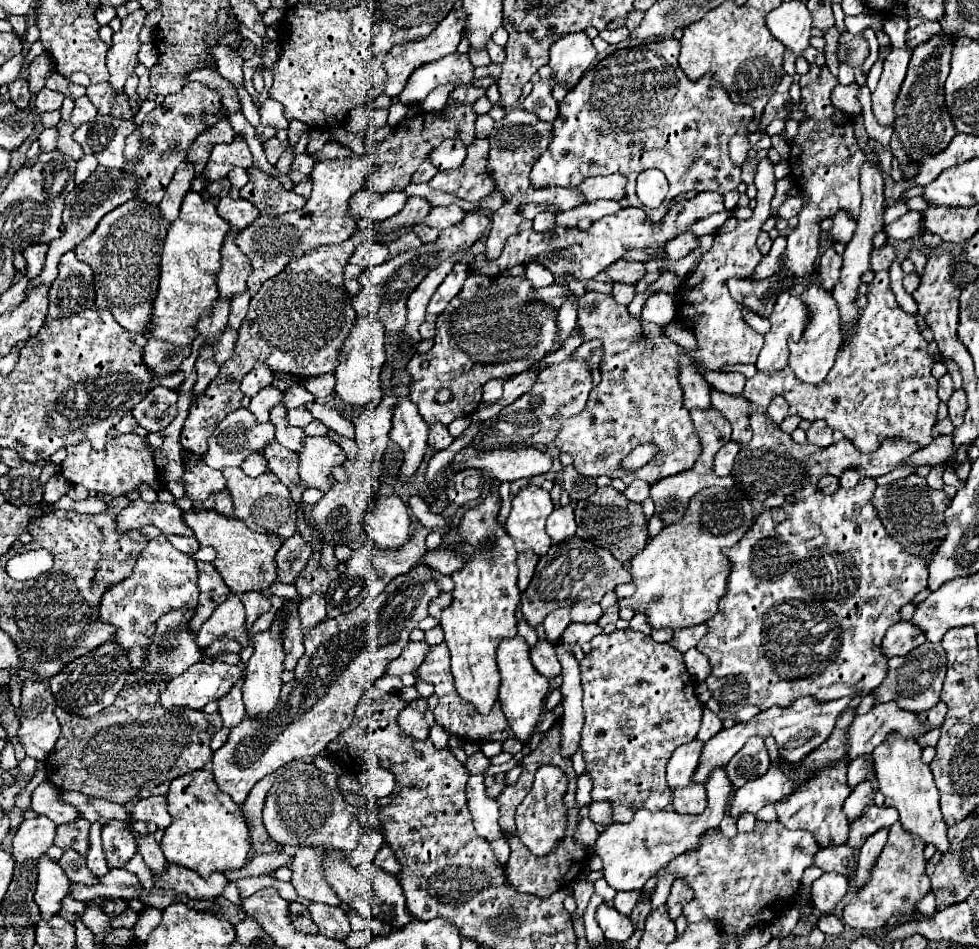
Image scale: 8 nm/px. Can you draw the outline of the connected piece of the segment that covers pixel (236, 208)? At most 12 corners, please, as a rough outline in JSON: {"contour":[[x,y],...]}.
{"contour":[[225,196],[217,210],[237,228],[249,226],[259,216],[245,198]]}

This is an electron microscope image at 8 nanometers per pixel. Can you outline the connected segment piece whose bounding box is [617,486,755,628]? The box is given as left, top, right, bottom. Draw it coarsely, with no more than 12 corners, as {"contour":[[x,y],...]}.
{"contour":[[705,488],[627,564],[651,628],[703,624],[753,524],[737,488]]}

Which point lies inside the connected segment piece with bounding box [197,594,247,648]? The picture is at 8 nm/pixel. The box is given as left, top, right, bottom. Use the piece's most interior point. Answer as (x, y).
(227, 620)

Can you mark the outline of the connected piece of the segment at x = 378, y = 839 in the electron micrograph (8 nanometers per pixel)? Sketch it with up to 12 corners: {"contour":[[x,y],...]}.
{"contour":[[367,830],[359,846],[341,852],[347,864],[359,866],[375,860],[383,834]]}

